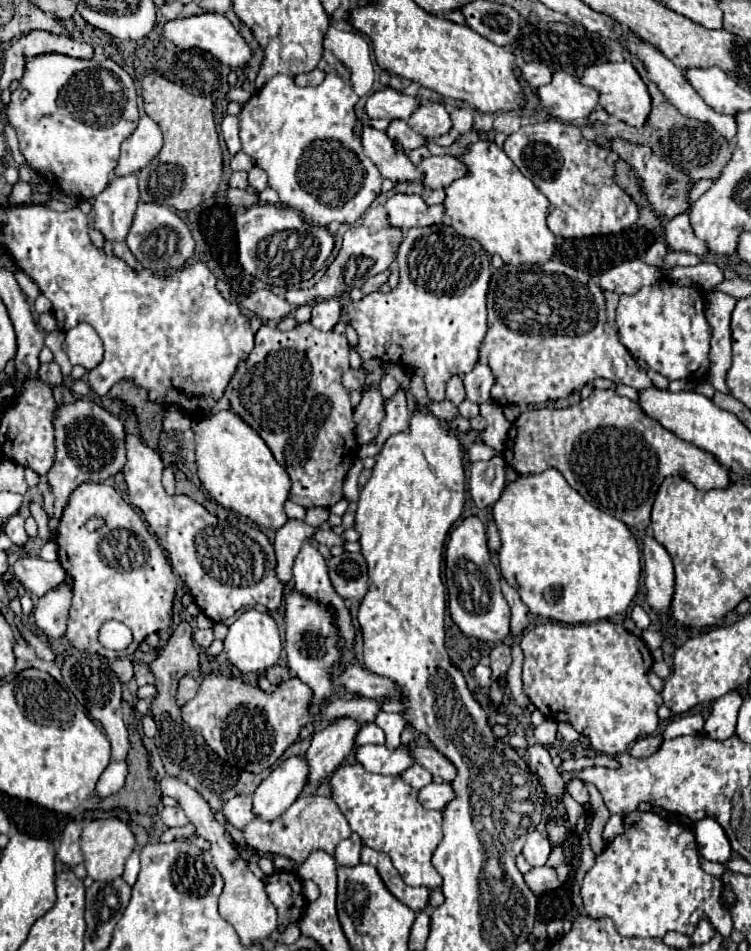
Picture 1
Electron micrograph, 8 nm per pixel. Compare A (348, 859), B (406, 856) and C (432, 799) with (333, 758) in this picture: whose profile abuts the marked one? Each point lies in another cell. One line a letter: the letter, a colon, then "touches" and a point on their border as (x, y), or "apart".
A: apart
B: touches (336, 769)
C: apart

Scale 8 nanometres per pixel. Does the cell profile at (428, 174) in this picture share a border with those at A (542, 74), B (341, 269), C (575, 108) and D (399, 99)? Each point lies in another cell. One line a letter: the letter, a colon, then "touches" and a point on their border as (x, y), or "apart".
A: apart
B: apart
C: apart
D: apart

